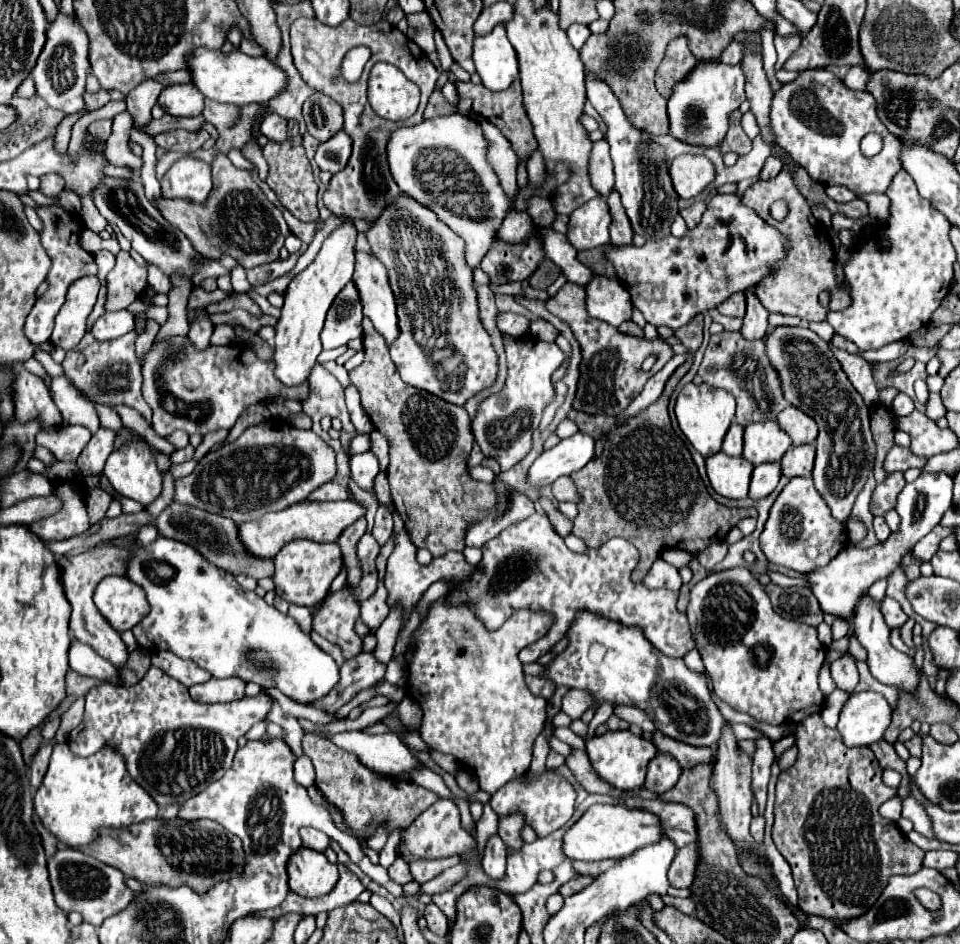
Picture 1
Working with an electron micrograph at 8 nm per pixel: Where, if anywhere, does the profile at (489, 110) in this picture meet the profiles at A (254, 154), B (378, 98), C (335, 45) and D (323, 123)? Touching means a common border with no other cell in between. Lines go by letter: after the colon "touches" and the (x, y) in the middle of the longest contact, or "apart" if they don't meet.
A: apart
B: apart
C: apart
D: apart

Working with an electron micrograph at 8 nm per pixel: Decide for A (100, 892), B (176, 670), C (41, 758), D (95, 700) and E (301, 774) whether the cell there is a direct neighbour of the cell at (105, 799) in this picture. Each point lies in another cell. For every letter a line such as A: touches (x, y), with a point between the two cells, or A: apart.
A: touches (69, 847)
B: apart
C: touches (46, 768)
D: touches (125, 767)
E: apart

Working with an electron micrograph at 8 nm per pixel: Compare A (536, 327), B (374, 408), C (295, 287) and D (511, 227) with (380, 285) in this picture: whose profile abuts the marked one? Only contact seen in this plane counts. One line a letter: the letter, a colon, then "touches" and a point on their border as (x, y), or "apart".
A: apart
B: touches (376, 330)
C: touches (354, 265)
D: apart

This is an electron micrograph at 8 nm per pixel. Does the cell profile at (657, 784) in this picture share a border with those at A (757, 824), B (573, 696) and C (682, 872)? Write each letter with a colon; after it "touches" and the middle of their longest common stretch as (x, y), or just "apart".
A: apart
B: apart
C: apart

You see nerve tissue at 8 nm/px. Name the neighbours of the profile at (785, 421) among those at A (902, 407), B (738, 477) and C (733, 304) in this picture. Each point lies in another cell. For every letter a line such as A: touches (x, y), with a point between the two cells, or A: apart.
A: apart
B: apart
C: apart

